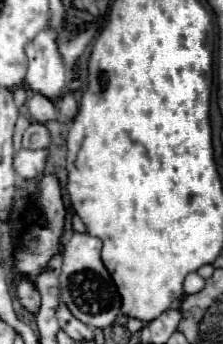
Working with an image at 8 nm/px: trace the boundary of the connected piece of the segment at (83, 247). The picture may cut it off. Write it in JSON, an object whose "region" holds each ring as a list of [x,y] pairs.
{"region":[[[73,233],[73,237],[63,245],[61,301],[79,321],[91,327],[109,327],[121,313],[121,297],[101,261],[101,241],[89,233]]]}

